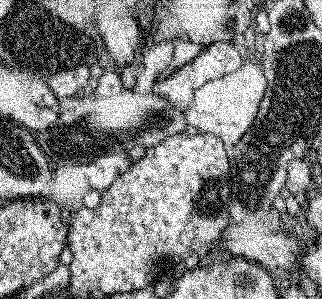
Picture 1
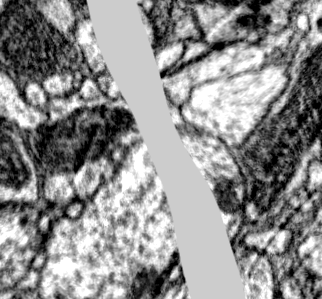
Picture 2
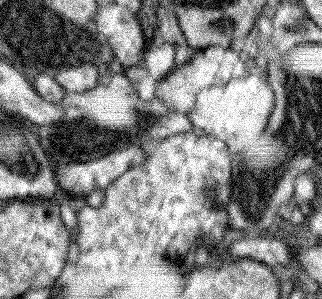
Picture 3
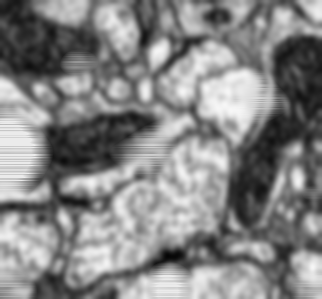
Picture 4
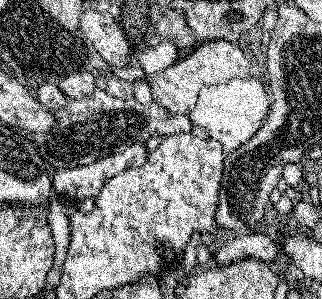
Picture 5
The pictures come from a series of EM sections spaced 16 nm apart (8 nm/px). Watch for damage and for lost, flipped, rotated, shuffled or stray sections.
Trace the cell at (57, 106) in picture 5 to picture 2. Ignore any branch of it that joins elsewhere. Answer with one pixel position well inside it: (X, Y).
(33, 93)

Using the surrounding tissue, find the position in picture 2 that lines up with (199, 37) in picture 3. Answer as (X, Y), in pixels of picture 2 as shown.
(221, 33)

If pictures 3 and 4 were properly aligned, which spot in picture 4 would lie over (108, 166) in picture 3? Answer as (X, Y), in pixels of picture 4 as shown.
(116, 175)

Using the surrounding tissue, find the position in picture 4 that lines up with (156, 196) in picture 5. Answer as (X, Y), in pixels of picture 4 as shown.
(167, 203)

